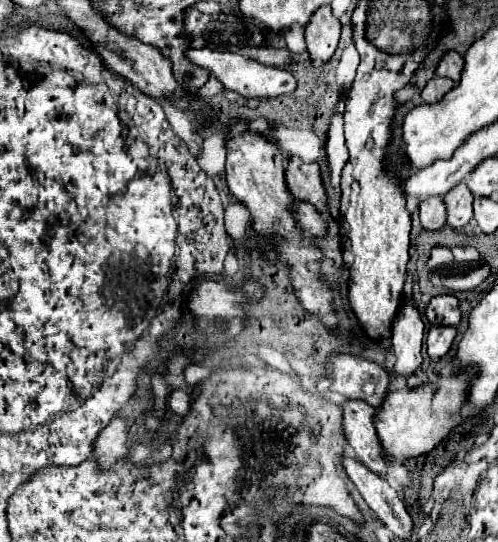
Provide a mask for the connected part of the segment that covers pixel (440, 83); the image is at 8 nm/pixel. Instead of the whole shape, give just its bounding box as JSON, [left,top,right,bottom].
[421,76,455,104]

